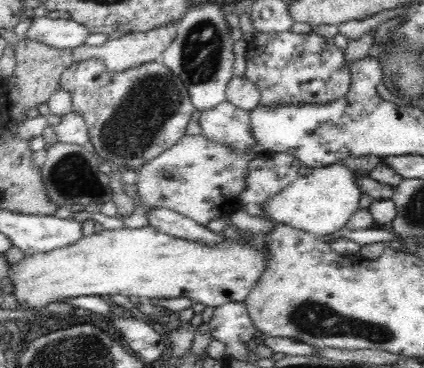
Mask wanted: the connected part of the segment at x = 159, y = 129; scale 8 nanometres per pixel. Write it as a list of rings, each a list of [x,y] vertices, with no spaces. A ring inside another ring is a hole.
[[[88,59],[88,61],[82,61],[81,63],[73,63],[71,67],[66,69],[66,72],[60,79],[60,88],[70,92],[73,111],[79,113],[85,121],[86,127],[88,127],[89,140],[95,150],[95,155],[100,161],[109,163],[112,168],[115,169],[139,169],[143,165],[146,165],[149,161],[152,161],[158,155],[164,153],[164,151],[170,150],[182,137],[186,136],[187,125],[191,120],[192,113],[194,113],[194,104],[190,99],[190,92],[188,92],[187,86],[182,82],[182,79],[175,75],[162,61],[152,61],[138,67],[126,69],[124,73],[111,73],[106,65],[98,59]]]

